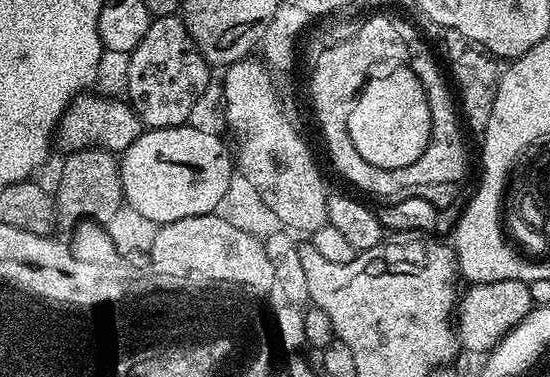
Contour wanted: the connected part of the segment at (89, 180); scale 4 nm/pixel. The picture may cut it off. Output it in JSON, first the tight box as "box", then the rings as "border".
{"box":[53,148,125,222],"border":[[[82,148],[66,157],[59,172],[59,185],[53,188],[58,219],[78,222],[92,220],[105,222],[125,204],[119,177],[119,160],[103,148]]]}

